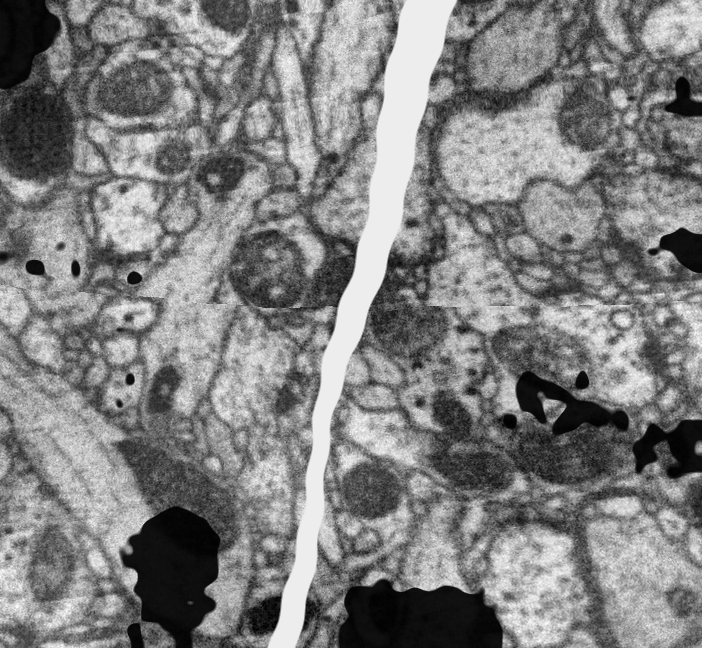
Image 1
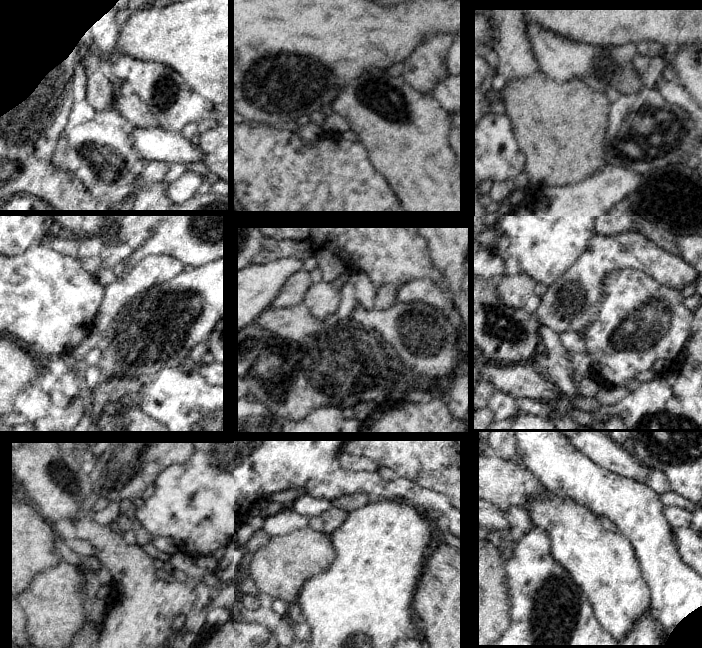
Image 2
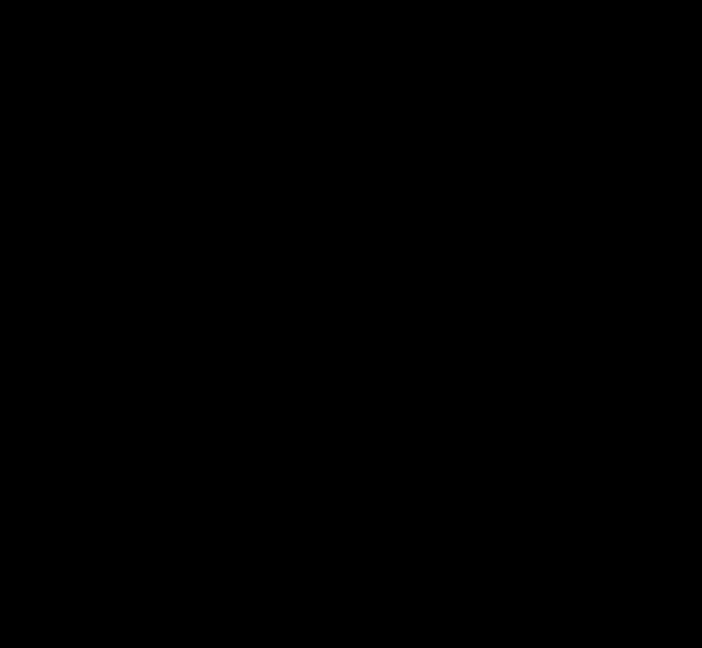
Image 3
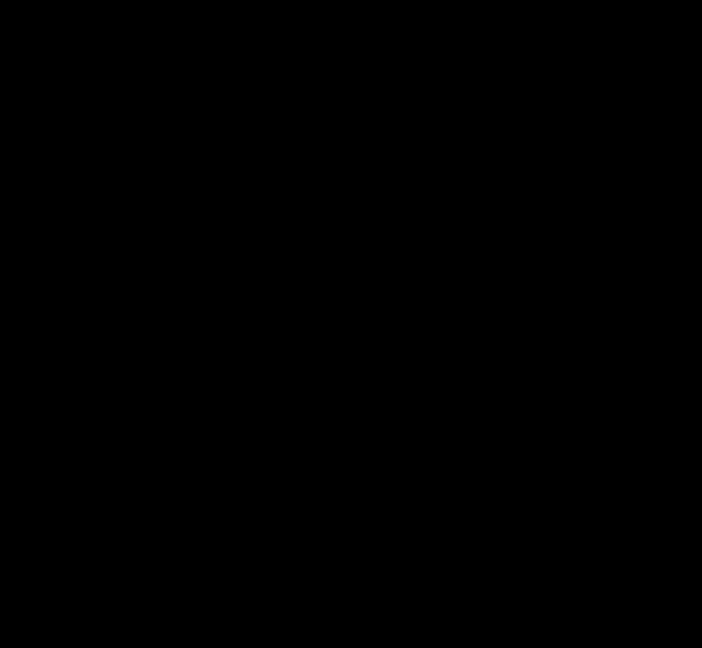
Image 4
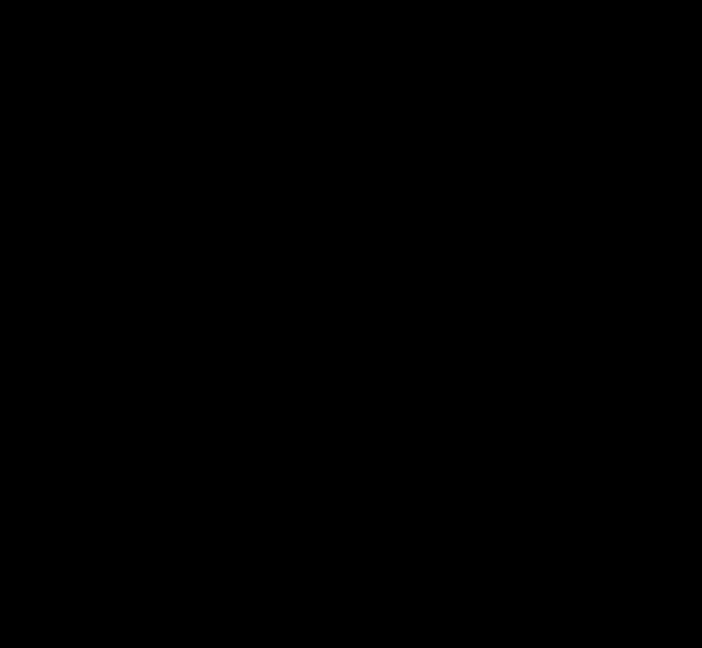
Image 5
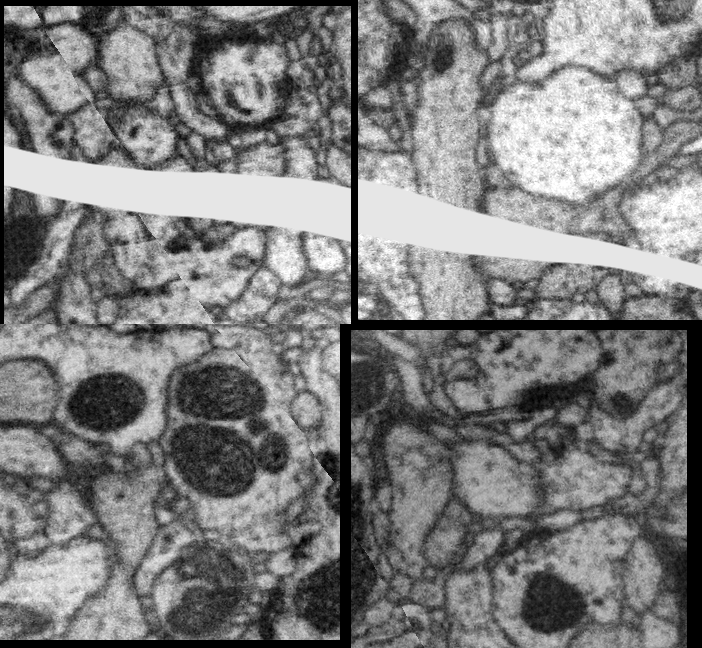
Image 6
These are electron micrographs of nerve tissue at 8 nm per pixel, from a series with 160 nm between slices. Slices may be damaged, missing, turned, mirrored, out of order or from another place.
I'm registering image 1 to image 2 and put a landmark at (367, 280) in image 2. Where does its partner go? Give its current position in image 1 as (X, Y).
(300, 346)

